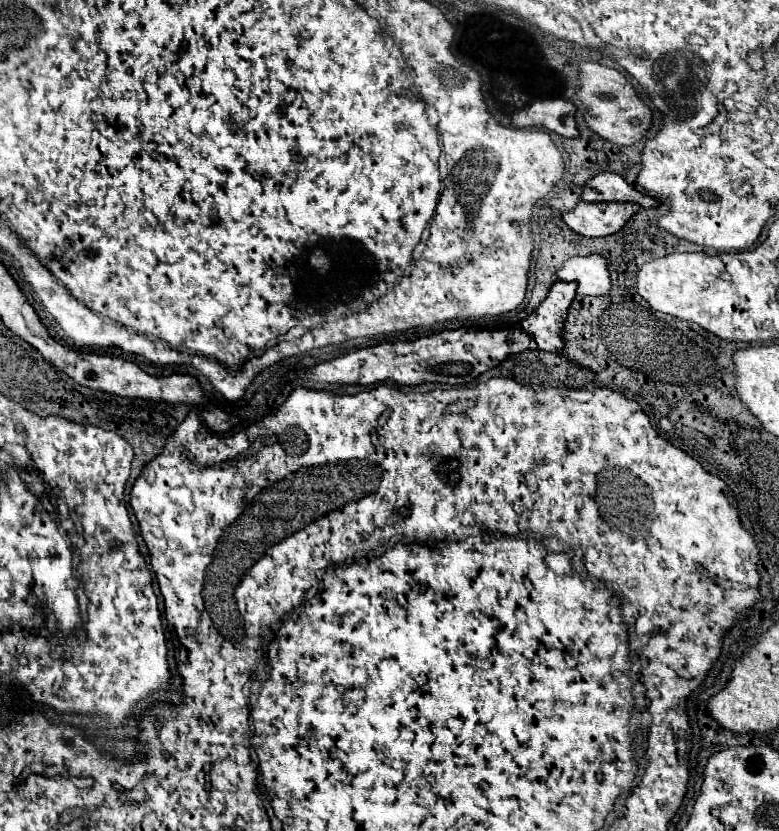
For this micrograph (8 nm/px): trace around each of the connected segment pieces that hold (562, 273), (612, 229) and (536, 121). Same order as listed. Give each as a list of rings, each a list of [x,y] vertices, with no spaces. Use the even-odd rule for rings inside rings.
[[[599,254],[569,258],[559,270],[559,280],[577,282],[577,292],[587,296],[605,296],[611,290],[607,260]]]
[[[581,202],[575,210],[563,214],[565,224],[585,238],[611,236],[623,230],[623,226],[641,210],[637,204],[627,202]]]
[[[555,98],[555,100],[539,100],[527,106],[525,110],[513,114],[513,126],[527,128],[527,126],[543,126],[563,138],[577,138],[577,122],[575,122],[577,106],[569,100]]]

